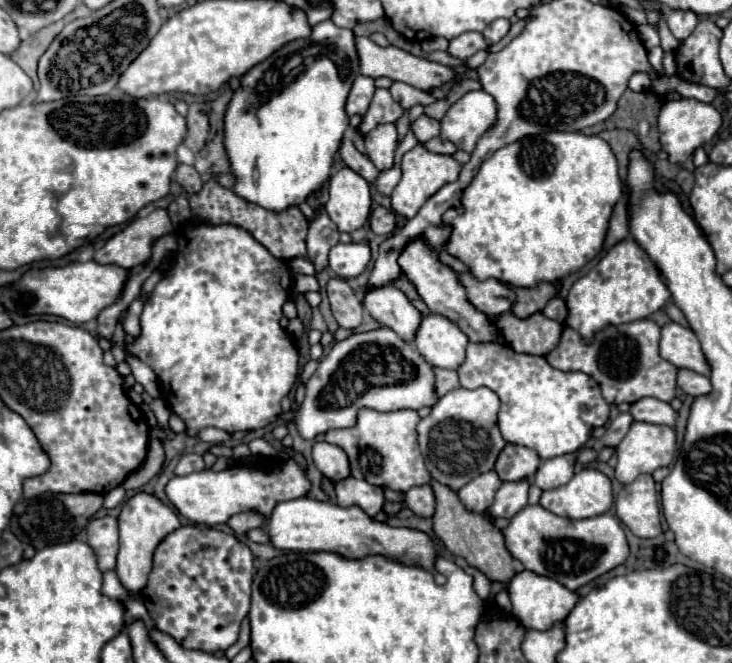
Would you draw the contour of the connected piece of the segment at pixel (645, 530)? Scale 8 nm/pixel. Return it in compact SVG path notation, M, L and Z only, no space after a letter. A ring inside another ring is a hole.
M651 474L639 476L621 488L615 502L617 518L639 538L655 538L661 534L657 490Z

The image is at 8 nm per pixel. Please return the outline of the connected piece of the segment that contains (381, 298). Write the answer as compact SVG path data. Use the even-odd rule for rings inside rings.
M395 286L365 288L363 308L381 324L395 330L403 340L413 340L421 314Z

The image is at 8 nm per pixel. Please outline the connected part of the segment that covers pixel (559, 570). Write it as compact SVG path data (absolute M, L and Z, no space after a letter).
M525 506L517 512L503 530L507 550L523 562L527 570L549 576L569 590L577 590L597 576L621 566L629 556L629 546L621 524L611 514L601 514L585 520L567 520L535 506Z

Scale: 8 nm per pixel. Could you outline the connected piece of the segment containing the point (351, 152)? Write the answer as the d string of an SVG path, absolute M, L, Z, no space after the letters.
M343 138L341 148L339 148L339 156L341 156L341 160L343 160L351 170L355 170L357 174L361 174L367 182L377 180L379 170L371 164L371 160L369 160L367 156L363 156L363 154L353 146L353 142L351 142L349 138Z

